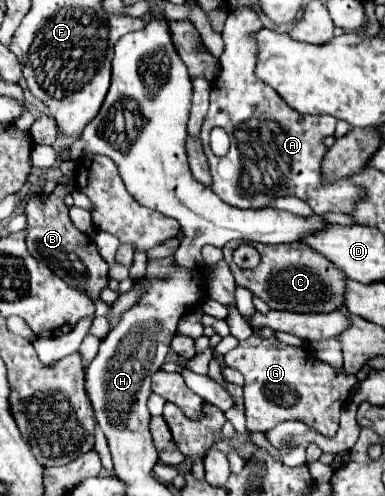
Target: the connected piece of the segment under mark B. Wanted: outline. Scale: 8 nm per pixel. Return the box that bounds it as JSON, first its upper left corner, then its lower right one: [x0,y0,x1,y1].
[26,186,108,300]

